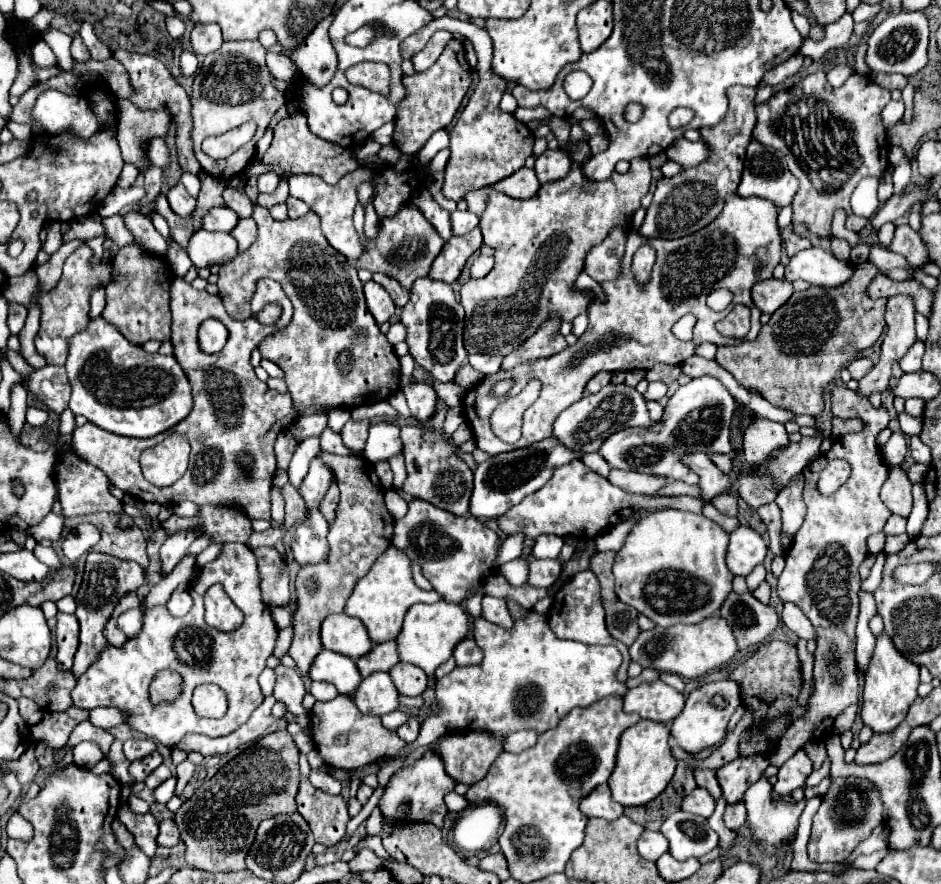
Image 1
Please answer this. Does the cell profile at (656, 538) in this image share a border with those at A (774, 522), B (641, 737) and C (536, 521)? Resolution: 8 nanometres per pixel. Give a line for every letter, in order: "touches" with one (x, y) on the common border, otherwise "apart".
A: apart
B: apart
C: touches (670, 507)

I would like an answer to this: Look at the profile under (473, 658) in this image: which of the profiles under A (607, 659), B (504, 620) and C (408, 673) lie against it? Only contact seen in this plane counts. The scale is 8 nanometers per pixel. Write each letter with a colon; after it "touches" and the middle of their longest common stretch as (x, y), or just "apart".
A: touches (482, 656)
B: apart
C: apart

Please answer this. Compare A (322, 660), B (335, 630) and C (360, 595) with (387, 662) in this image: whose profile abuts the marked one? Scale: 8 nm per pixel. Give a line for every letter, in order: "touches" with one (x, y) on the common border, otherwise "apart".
A: touches (358, 669)
B: touches (365, 654)
C: touches (383, 642)

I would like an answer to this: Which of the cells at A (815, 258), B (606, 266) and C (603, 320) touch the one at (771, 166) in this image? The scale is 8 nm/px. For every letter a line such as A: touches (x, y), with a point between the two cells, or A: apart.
A: apart
B: apart
C: touches (759, 197)

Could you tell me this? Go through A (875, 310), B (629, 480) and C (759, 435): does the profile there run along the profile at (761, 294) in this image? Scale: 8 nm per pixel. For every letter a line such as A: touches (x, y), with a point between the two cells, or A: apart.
A: touches (783, 303)
B: apart
C: apart

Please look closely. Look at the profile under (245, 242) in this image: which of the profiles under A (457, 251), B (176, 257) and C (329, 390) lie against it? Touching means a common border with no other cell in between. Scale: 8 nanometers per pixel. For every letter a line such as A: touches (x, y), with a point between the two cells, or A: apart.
A: apart
B: apart
C: touches (257, 235)

